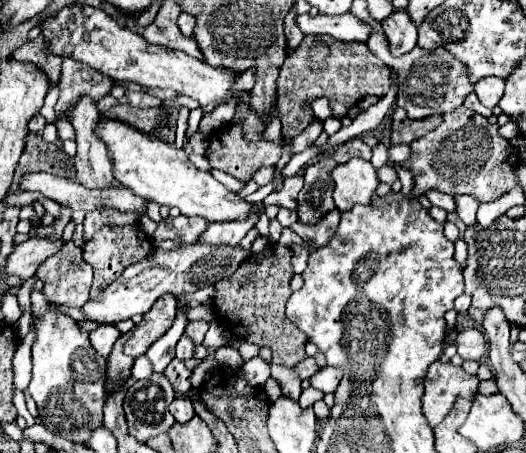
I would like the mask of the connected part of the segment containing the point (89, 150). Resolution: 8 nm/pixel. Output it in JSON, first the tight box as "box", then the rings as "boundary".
{"box":[69,96,113,188],"boundary":[[[81,96],[77,108],[69,112],[69,122],[75,128],[77,142],[77,178],[85,188],[109,188],[113,186],[113,166],[109,164],[109,154],[97,136],[97,120],[101,112],[89,96]]]}

